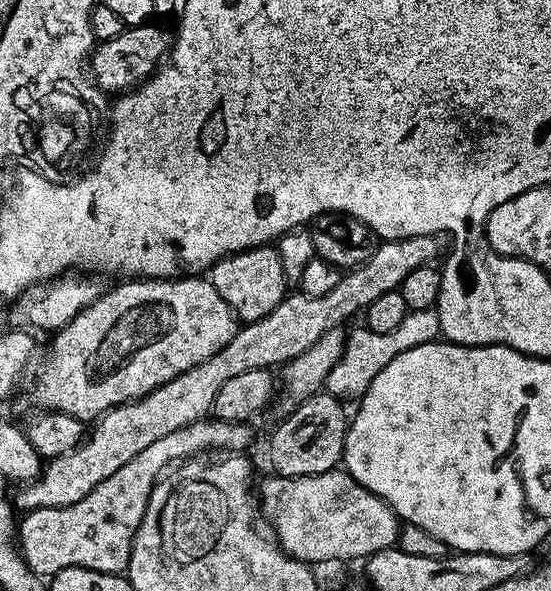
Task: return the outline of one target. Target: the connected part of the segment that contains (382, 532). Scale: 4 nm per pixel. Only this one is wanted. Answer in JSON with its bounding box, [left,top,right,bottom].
[259,468,399,564]

